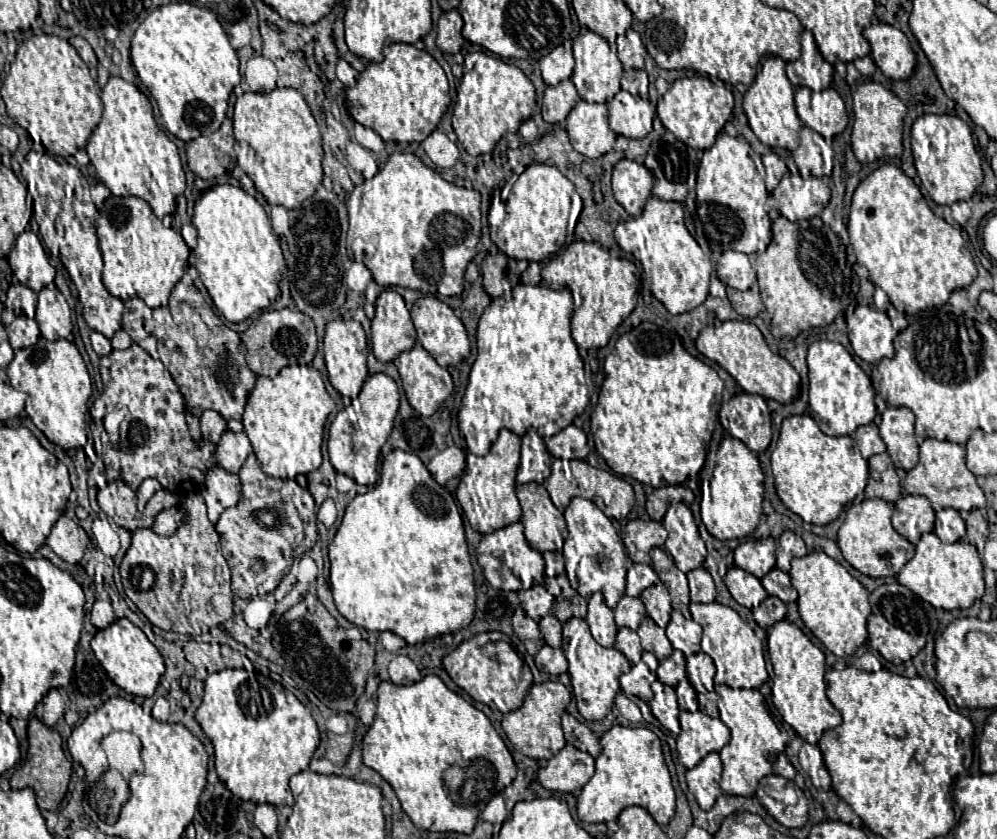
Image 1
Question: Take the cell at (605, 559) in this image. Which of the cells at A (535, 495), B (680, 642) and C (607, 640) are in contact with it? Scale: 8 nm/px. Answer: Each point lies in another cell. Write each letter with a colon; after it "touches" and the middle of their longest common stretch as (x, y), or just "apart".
A: touches (567, 530)
B: apart
C: touches (603, 597)

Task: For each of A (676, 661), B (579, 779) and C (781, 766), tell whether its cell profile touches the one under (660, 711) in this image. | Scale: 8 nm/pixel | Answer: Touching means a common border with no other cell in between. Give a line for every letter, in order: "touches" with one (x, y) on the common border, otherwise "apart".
A: touches (664, 683)
B: apart
C: apart

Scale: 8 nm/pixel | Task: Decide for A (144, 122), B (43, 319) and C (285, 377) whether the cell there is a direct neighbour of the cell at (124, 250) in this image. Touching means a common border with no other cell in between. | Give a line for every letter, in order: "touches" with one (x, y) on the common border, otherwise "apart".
A: touches (144, 200)
B: apart
C: apart

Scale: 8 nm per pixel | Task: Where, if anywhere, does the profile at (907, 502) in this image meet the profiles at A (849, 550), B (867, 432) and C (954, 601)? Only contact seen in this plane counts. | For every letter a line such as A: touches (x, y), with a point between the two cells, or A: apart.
A: touches (896, 530)
B: apart
C: touches (923, 534)

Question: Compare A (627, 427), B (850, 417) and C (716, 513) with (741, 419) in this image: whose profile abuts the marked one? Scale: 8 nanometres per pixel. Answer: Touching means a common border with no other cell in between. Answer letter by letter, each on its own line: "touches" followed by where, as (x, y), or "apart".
A: touches (718, 412)
B: apart
C: touches (745, 445)

